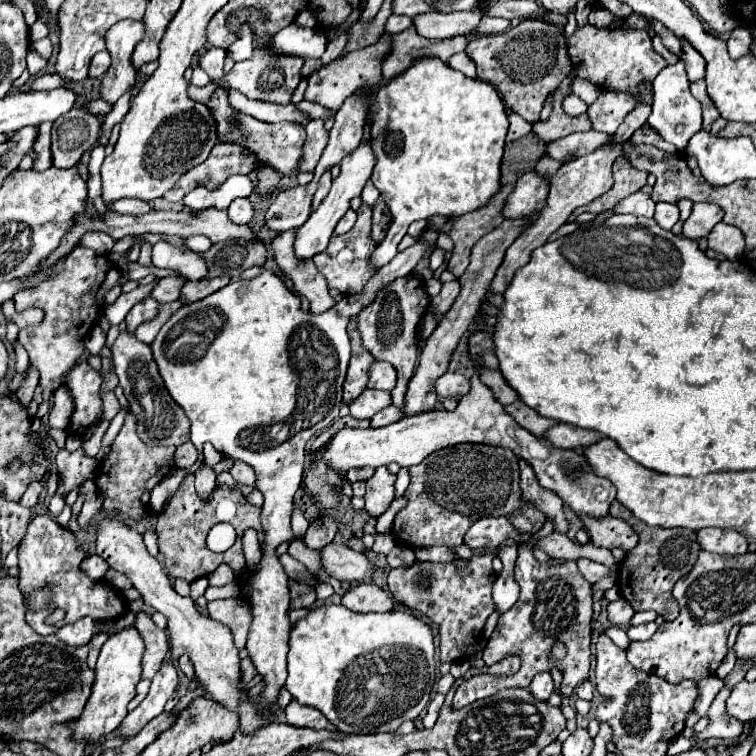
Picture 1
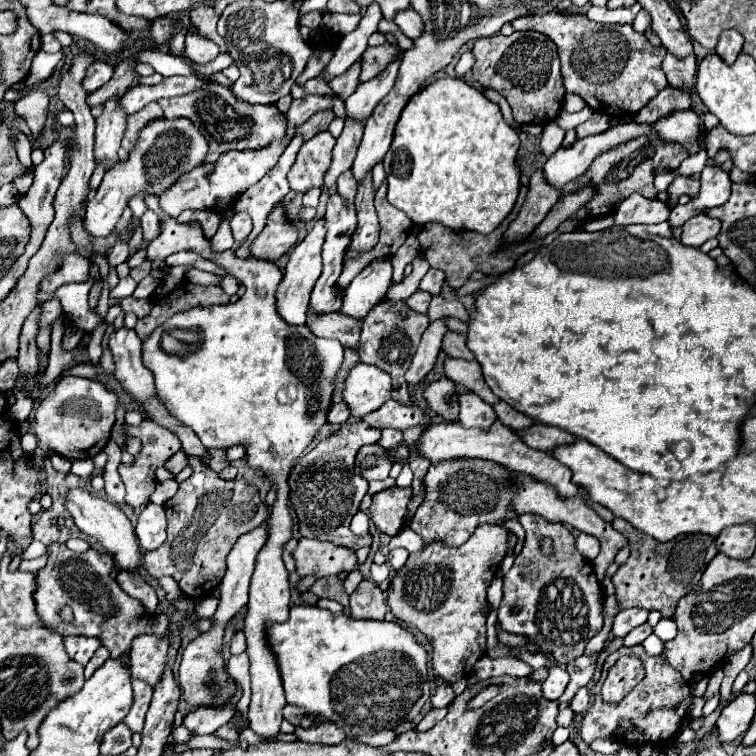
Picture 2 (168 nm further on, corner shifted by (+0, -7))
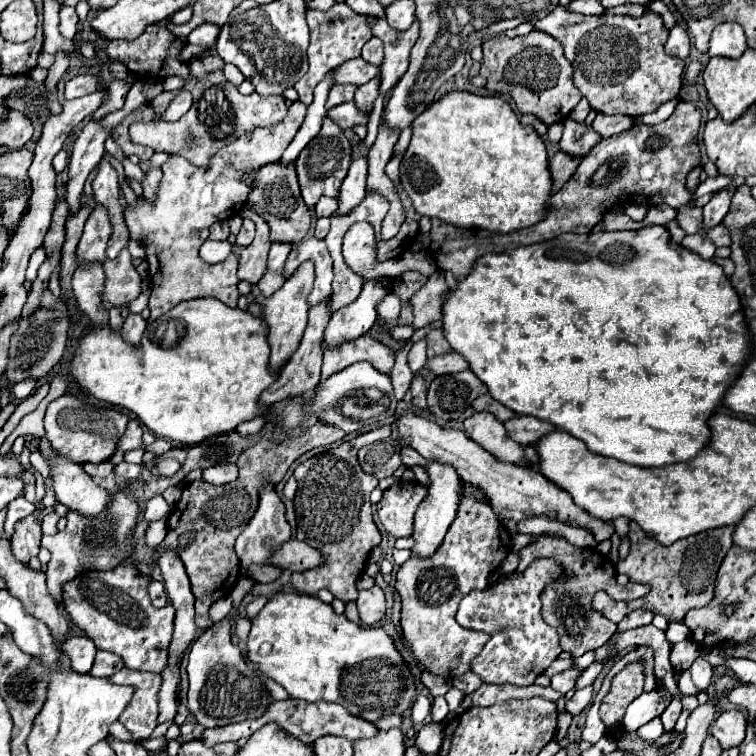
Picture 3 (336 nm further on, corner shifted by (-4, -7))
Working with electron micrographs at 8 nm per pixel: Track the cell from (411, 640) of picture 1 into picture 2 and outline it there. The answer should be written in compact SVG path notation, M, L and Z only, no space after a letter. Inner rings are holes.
M298 604L290 608L290 618L282 624L268 626L268 640L278 656L282 672L286 702L318 712L326 720L338 724L348 736L366 736L384 728L396 728L406 720L414 720L422 706L432 696L432 682L428 676L428 652L416 636L398 622L386 620L354 620L346 614L332 614L318 606Z

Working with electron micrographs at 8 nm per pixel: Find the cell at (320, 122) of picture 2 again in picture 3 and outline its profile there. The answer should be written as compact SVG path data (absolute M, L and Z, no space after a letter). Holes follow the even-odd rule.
M346 102L346 104L340 104L340 106L334 106L328 116L342 128L342 130L348 130L348 128L354 128L358 124L368 124L368 114L364 112L358 112L356 104L354 102Z

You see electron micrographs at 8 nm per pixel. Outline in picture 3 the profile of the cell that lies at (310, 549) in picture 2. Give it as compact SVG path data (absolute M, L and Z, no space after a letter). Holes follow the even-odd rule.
M286 540L286 544L282 544L278 552L274 552L268 564L276 568L286 568L292 572L304 572L308 568L316 568L318 564L322 564L322 554L312 546L308 546L306 542Z

